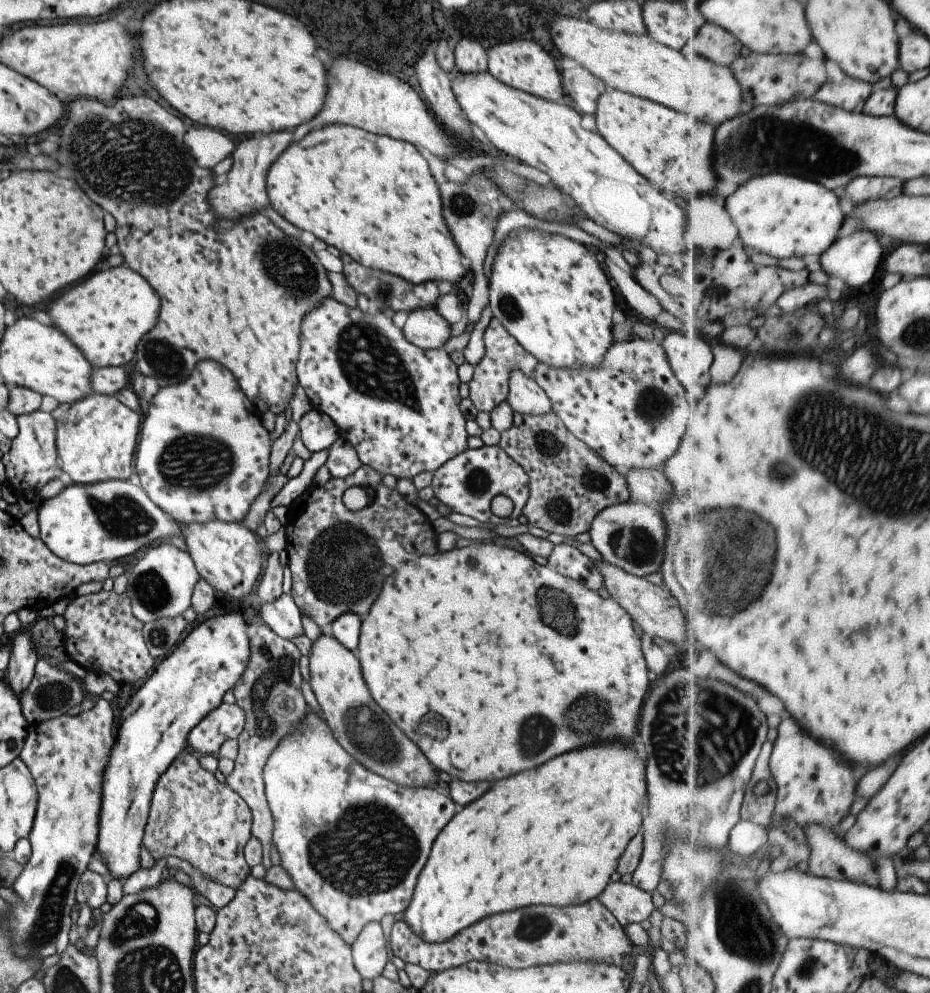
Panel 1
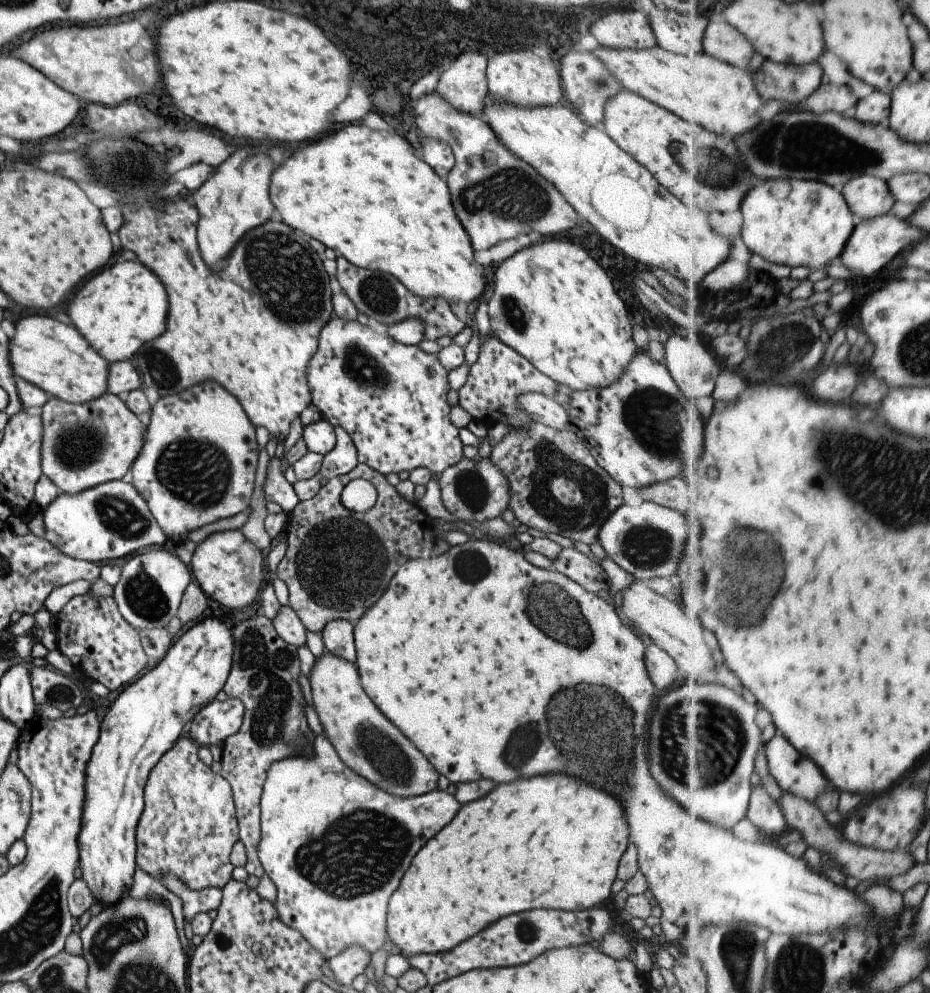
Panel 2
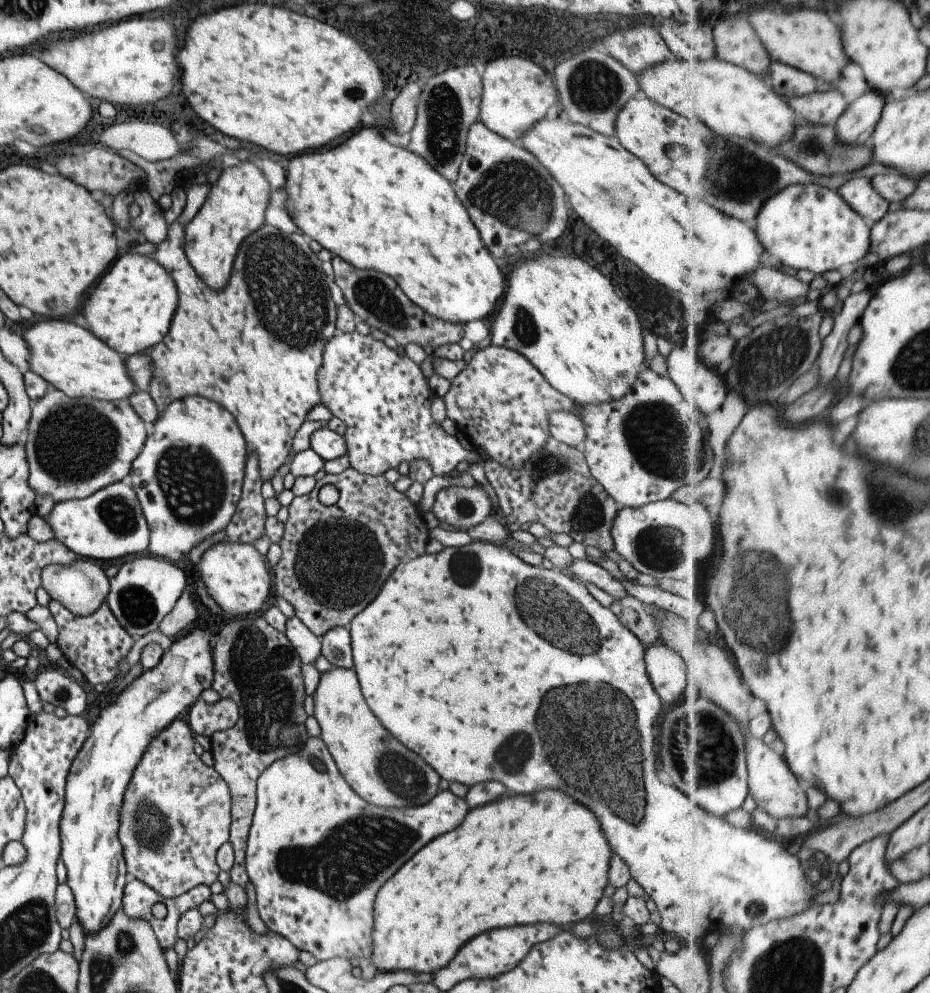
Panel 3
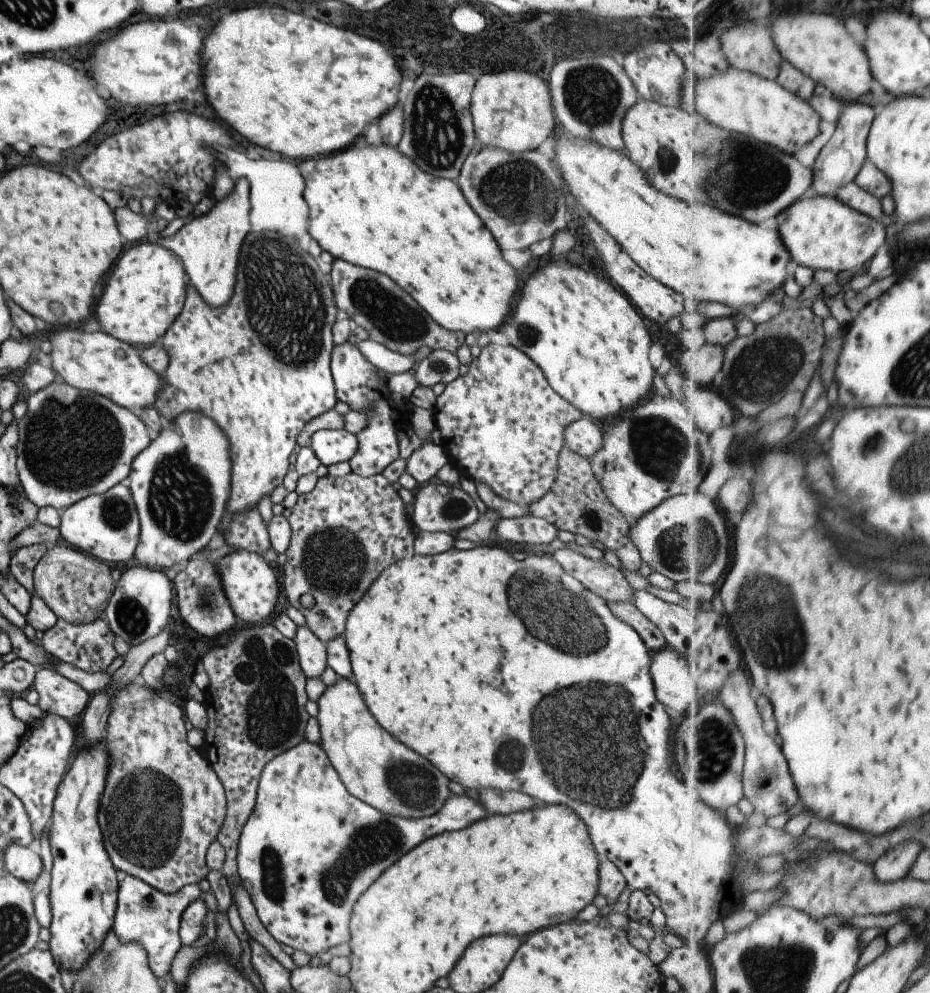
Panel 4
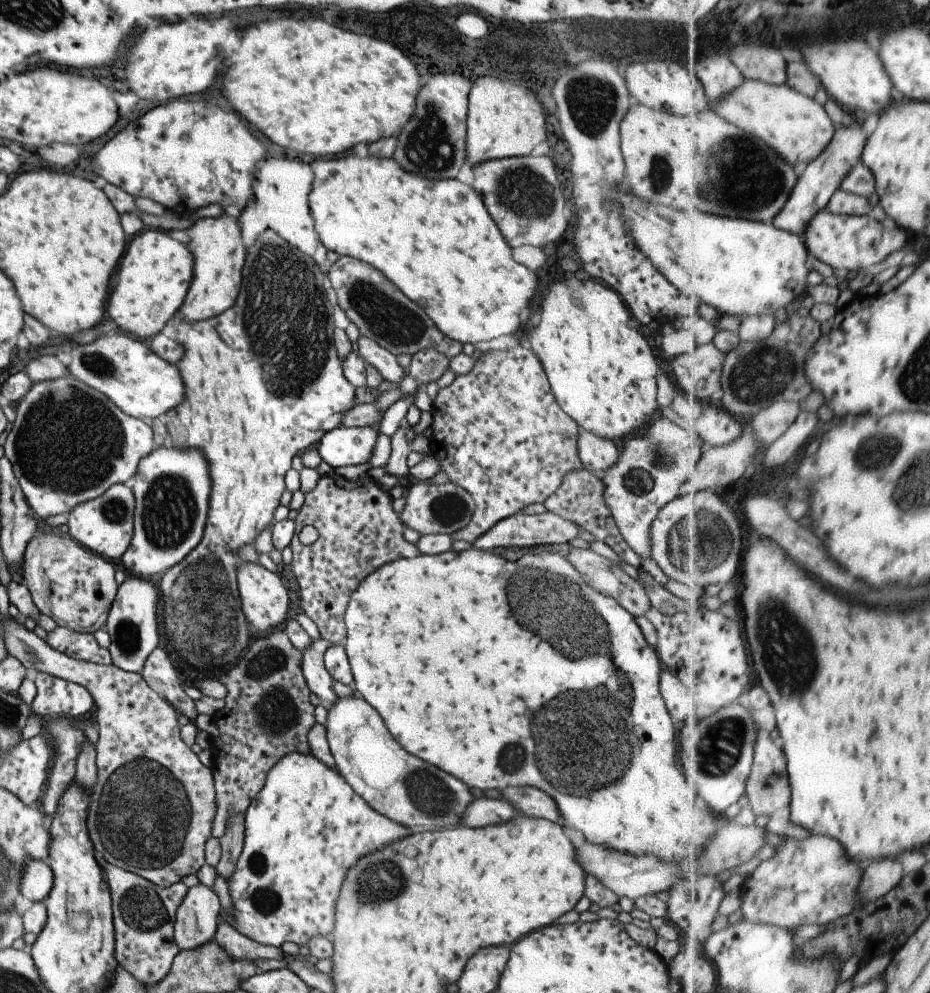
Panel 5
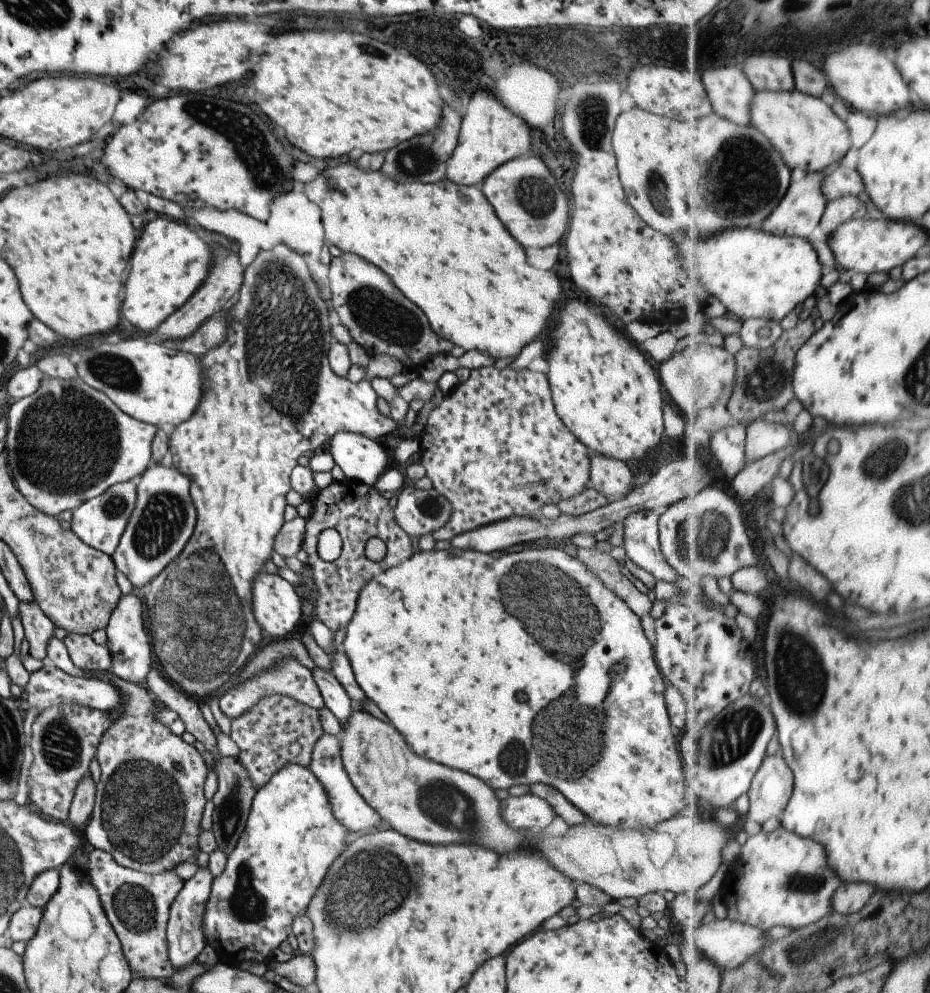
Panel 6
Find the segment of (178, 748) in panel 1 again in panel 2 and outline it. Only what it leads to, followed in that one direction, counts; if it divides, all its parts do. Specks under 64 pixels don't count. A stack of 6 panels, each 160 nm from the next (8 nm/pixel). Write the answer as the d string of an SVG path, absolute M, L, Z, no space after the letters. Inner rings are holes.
M205 618L186 628L169 646L161 661L131 682L117 694L111 708L99 724L97 742L91 748L87 765L83 768L83 810L79 814L79 832L77 832L78 867L81 880L89 888L93 900L103 907L129 897L135 866L135 826L143 812L143 784L149 770L169 750L181 734L185 722L191 721L203 706L214 701L215 695L225 684L231 669L233 640L231 630L223 626L217 618Z

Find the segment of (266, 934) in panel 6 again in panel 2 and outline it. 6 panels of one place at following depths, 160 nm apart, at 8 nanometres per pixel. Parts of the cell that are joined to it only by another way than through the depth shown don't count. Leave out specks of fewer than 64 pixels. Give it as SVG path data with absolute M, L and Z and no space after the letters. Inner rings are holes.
M323 734L314 736L312 746L313 756L303 754L289 756L289 758L277 760L271 766L268 766L259 802L260 838L259 844L257 844L257 860L259 860L259 866L263 868L263 874L267 875L276 889L273 908L275 908L275 918L279 920L279 924L289 926L291 930L295 930L311 946L311 950L317 950L326 961L341 954L343 950L347 950L351 946L361 946L367 954L372 954L381 948L384 943L386 938L387 900L393 894L393 890L397 888L397 884L399 884L403 872L407 870L411 858L417 854L417 850L424 846L433 834L437 834L455 816L455 812L459 810L459 804L455 801L454 796L438 789L409 798L391 796L385 790L379 790L377 786L371 786L371 782L367 782L365 778L361 778L347 769L347 766L344 766L343 762L339 760L333 746Z

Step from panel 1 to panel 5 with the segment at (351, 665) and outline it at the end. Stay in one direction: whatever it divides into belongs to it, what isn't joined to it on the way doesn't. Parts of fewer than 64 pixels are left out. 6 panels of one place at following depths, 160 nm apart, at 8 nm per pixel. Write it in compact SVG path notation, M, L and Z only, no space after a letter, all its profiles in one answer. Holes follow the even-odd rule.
M356 693L337 697L331 706L326 706L326 711L326 722L323 726L334 768L353 792L375 812L406 826L411 833L417 832L419 828L445 828L462 818L463 809L475 798L475 794L469 793L469 788L464 782L403 750L389 734L379 713L367 704L365 699Z

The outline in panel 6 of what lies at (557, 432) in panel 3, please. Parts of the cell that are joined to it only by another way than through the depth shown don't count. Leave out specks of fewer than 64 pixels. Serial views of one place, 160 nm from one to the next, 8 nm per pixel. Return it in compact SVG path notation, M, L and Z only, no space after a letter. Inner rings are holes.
M593 452L589 456L587 488L593 487L606 497L631 490L633 476L625 462Z

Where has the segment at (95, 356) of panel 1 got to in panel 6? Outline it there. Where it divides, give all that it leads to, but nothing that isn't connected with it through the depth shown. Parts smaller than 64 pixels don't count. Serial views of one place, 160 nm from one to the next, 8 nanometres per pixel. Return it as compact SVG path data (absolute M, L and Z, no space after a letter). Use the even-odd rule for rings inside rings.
M158 215L142 226L137 244L131 251L119 314L139 332L151 335L167 315L175 312L199 288L210 269L210 247L185 223L180 223Z

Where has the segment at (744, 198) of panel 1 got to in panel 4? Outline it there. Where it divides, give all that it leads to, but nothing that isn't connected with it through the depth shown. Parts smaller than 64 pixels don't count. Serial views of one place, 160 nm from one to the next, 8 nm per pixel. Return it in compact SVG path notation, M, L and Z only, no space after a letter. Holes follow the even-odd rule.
M816 192L808 193L795 202L795 206L779 214L776 224L783 243L791 252L791 259L813 271L824 269L834 274L843 271L859 272L877 254L877 249L887 244L886 226L845 205L837 197Z

